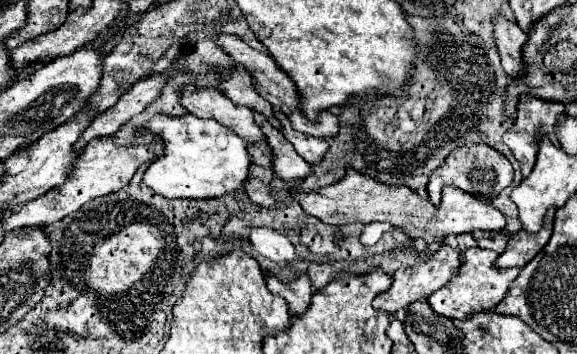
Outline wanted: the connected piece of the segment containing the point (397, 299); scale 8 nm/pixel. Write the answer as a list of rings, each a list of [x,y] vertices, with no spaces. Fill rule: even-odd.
[[[444,244],[444,246],[440,246],[438,252],[434,252],[428,258],[428,262],[416,264],[412,268],[400,268],[400,270],[396,270],[396,274],[392,276],[392,288],[388,292],[384,292],[382,296],[374,298],[374,308],[380,310],[380,312],[386,312],[388,316],[394,316],[396,310],[408,308],[416,300],[426,300],[438,288],[446,286],[454,276],[458,276],[458,270],[460,270],[460,252],[456,248]]]

